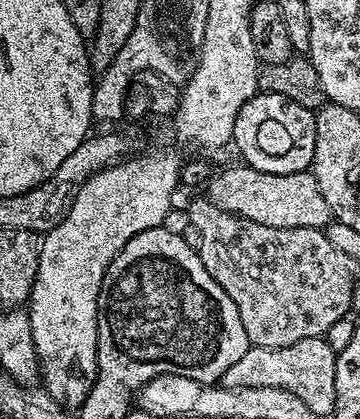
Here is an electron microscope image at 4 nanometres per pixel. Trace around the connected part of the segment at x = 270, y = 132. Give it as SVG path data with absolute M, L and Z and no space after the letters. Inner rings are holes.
M259 93L253 95L240 109L234 126L233 146L238 146L242 154L241 162L252 169L260 169L264 173L300 173L311 170L316 153L316 121L315 112L304 109L304 105L296 105L296 101L288 101L288 97Z

